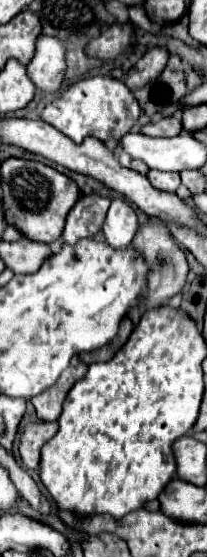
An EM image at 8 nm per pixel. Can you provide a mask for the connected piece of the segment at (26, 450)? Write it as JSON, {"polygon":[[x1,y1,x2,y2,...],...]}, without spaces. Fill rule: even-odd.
{"polygon":[[28,423,22,431,22,439,20,439,20,457,26,465,26,469,38,469,40,465,40,449,42,445,54,437,54,433,58,431,58,423]]}

